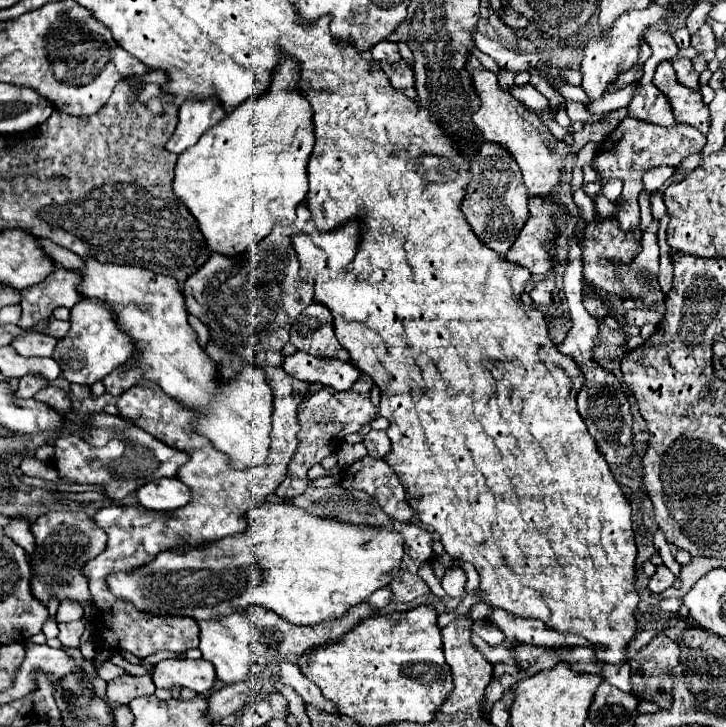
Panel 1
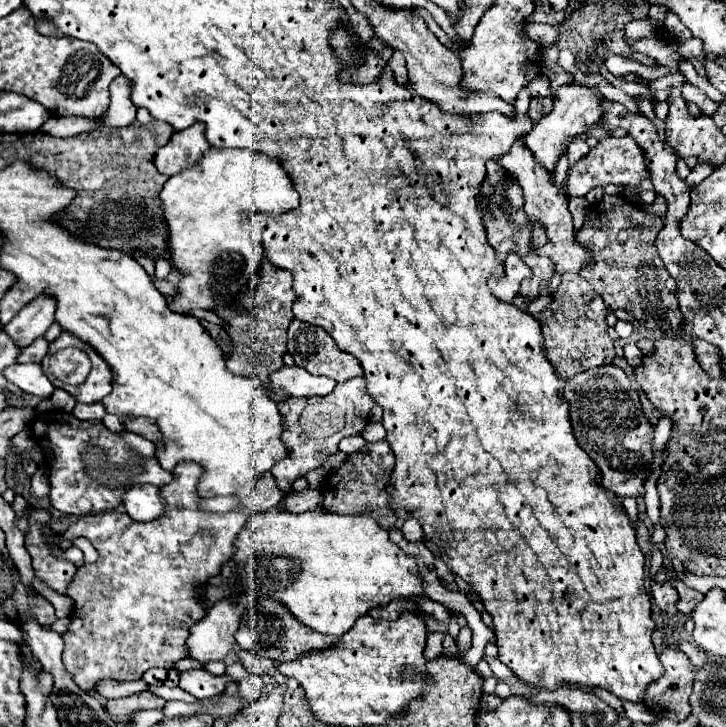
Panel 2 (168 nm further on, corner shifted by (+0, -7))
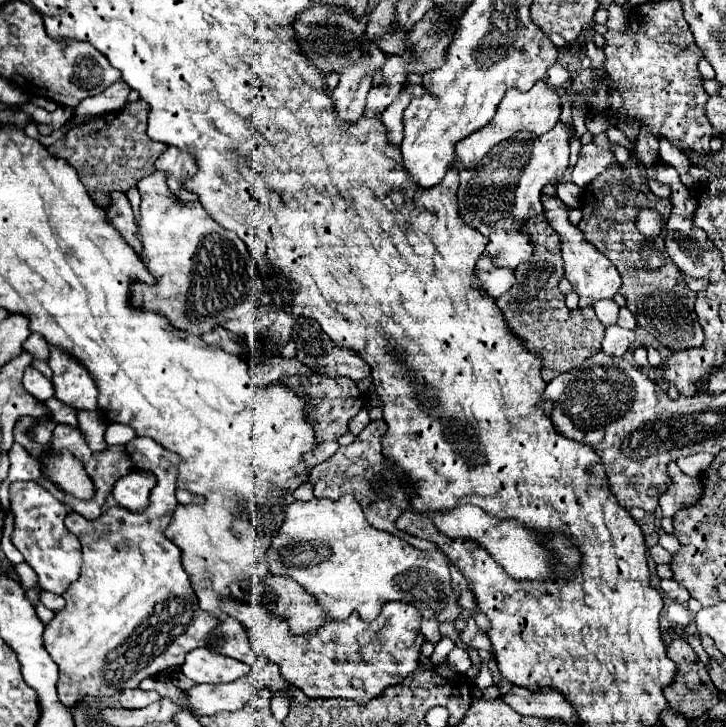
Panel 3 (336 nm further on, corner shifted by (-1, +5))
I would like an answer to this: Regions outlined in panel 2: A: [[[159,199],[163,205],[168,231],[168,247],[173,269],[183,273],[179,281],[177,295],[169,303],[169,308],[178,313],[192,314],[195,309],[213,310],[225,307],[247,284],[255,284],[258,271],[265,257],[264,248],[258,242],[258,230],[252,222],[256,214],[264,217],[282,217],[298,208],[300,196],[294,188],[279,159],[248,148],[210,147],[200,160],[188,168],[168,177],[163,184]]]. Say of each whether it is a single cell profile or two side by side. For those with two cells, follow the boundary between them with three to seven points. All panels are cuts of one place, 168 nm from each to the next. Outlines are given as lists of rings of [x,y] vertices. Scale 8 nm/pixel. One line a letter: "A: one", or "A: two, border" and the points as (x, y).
A: one

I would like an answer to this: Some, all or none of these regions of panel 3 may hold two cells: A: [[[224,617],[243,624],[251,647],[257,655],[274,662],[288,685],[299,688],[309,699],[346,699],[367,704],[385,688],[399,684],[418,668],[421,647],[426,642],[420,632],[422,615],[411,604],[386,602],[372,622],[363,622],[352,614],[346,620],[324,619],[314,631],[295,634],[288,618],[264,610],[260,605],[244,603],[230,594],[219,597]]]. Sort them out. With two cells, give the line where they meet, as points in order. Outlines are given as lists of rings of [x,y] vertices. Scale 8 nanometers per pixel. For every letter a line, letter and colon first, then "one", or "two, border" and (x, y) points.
A: one

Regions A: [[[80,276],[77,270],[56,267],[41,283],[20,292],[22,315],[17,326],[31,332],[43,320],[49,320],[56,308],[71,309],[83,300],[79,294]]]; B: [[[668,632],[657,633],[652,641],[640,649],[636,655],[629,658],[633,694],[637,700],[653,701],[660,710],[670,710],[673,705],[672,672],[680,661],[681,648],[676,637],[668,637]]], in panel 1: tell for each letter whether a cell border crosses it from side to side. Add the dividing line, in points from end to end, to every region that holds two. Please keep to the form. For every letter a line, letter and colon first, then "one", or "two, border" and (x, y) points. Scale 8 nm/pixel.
A: one
B: one

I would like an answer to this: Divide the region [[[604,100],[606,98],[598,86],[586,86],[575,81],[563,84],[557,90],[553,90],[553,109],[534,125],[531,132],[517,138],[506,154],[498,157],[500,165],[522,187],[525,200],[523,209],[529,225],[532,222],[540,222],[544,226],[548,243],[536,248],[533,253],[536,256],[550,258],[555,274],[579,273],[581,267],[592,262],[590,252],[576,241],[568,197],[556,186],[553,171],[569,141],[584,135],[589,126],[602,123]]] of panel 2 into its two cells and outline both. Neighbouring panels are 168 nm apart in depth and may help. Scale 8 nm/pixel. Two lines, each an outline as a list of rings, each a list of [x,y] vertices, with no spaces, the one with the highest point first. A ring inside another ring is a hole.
[[[575,81],[563,84],[557,90],[553,90],[553,109],[546,116],[543,116],[538,124],[534,125],[531,132],[523,136],[523,143],[530,148],[535,159],[546,167],[547,171],[553,172],[561,157],[561,152],[567,148],[567,143],[584,135],[589,126],[602,123],[604,100],[606,98],[601,94],[598,86],[586,86],[586,84]]]
[[[523,137],[517,138],[510,150],[498,157],[498,162],[522,187],[523,199],[525,200],[523,209],[529,225],[532,222],[540,222],[544,226],[546,236],[548,236],[548,243],[536,248],[533,252],[534,255],[550,258],[555,268],[555,274],[579,273],[581,267],[585,267],[586,263],[592,262],[592,257],[590,252],[576,241],[568,197],[556,186],[553,172],[547,171],[547,168],[535,159],[530,148],[523,143]]]

